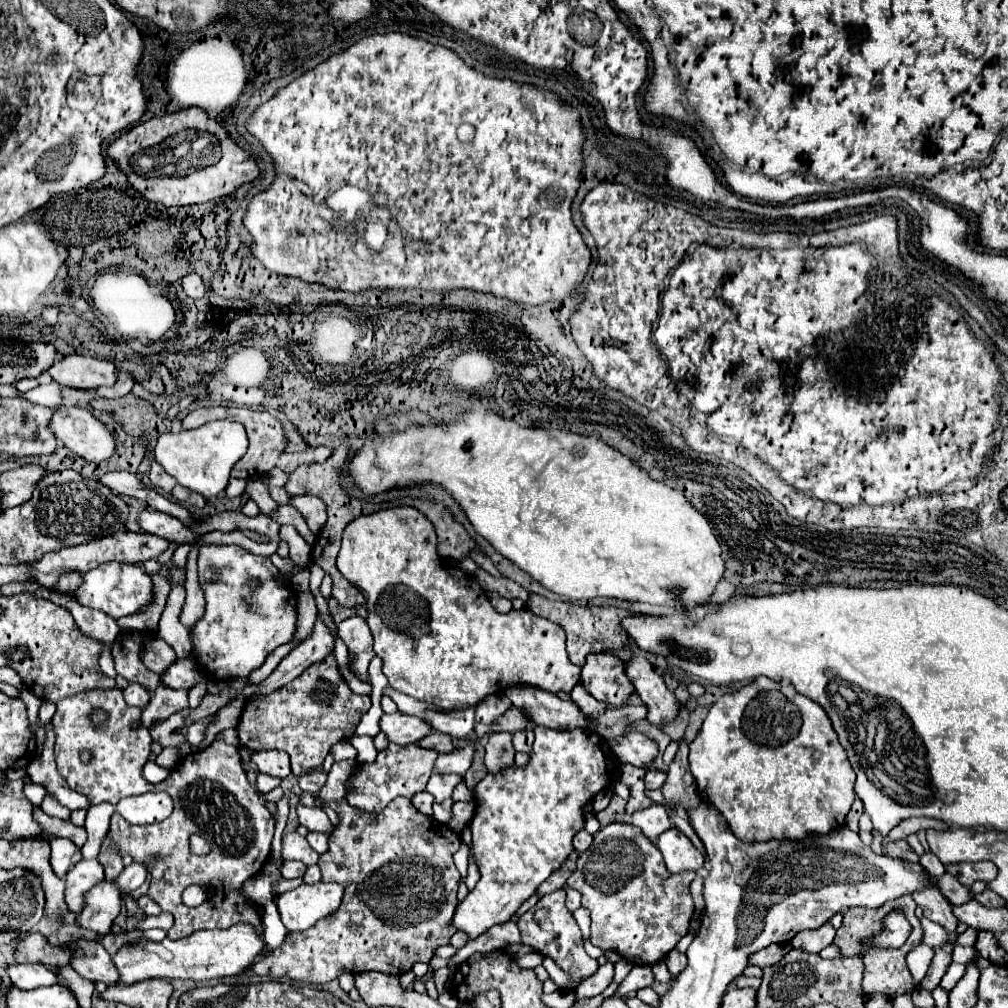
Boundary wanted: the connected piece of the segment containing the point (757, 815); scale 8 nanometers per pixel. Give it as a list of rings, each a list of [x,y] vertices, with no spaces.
[[[759,677],[753,683],[749,683],[747,687],[739,689],[735,693],[727,693],[717,703],[713,703],[713,707],[709,709],[707,719],[703,721],[703,727],[701,727],[699,735],[689,745],[689,749],[691,749],[689,751],[689,769],[691,769],[693,777],[695,777],[699,795],[707,803],[711,803],[713,807],[717,807],[721,811],[721,815],[729,823],[733,835],[743,839],[745,843],[767,841],[767,839],[783,839],[783,837],[801,839],[803,835],[809,835],[809,833],[821,833],[823,835],[827,831],[833,831],[835,823],[837,823],[837,827],[841,827],[845,823],[845,815],[849,813],[849,809],[851,809],[851,805],[855,801],[855,791],[853,791],[855,771],[847,763],[847,755],[845,755],[843,747],[839,747],[837,735],[835,735],[835,731],[831,727],[831,721],[827,719],[825,711],[815,701],[799,695],[791,685],[781,685],[781,683],[775,683],[775,681],[767,679],[767,677]]]

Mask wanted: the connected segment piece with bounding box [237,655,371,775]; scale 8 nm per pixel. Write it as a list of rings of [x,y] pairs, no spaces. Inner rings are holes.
[[[327,655],[323,661],[307,667],[297,679],[289,681],[267,697],[251,697],[245,703],[243,715],[237,725],[237,735],[243,747],[251,751],[283,749],[291,757],[291,769],[295,775],[303,775],[323,765],[329,749],[345,739],[351,739],[359,719],[369,711],[371,699],[357,695],[339,675],[337,659]],[[311,679],[311,699],[309,699]]]

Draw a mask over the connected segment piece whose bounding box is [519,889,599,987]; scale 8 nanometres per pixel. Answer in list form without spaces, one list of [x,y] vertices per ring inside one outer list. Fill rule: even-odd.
[[[557,889],[549,895],[543,895],[535,909],[529,909],[525,915],[521,915],[519,917],[519,931],[521,931],[521,941],[525,945],[531,945],[533,949],[537,949],[543,955],[549,955],[557,963],[557,967],[561,967],[565,973],[569,973],[571,987],[577,985],[581,979],[593,975],[599,967],[599,963],[595,959],[591,959],[583,949],[583,939],[581,939],[583,935],[577,927],[573,915],[565,907],[565,889]],[[537,909],[547,909],[547,917],[543,923],[539,923],[535,919]]]

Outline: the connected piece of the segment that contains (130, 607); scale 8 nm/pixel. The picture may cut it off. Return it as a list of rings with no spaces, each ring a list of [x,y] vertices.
[[[107,561],[101,567],[95,567],[85,573],[85,583],[77,589],[77,601],[85,607],[107,613],[113,619],[121,619],[125,615],[141,611],[153,601],[153,581],[151,575],[137,563]]]

